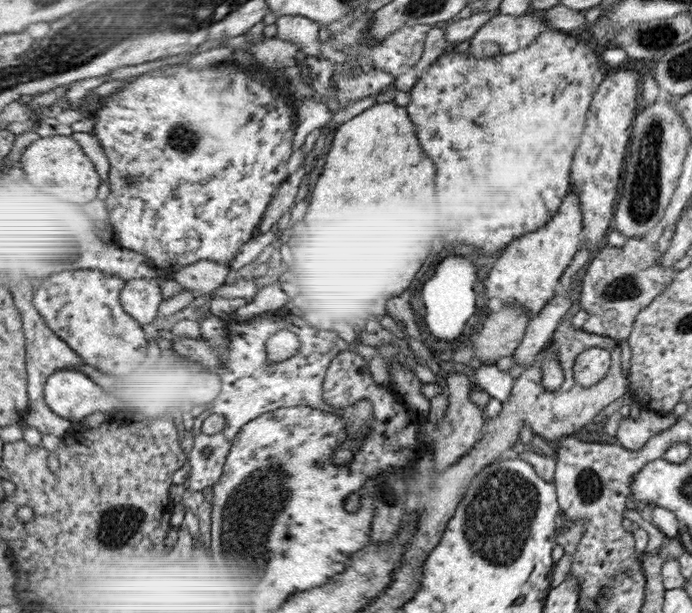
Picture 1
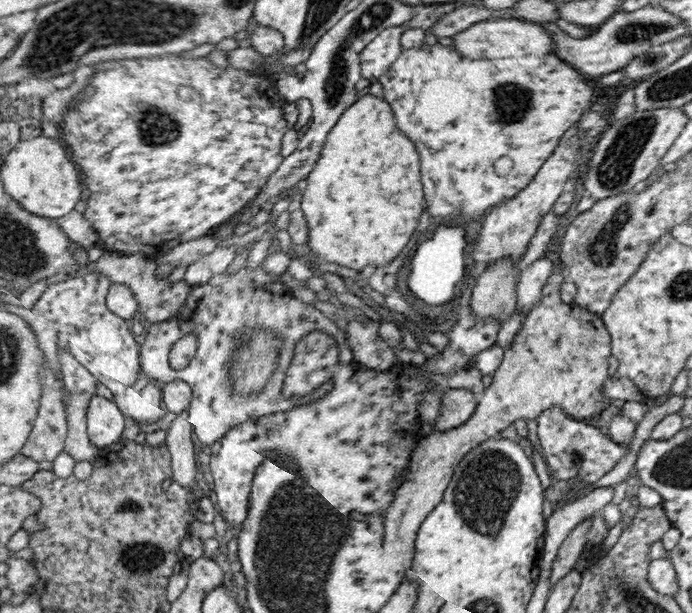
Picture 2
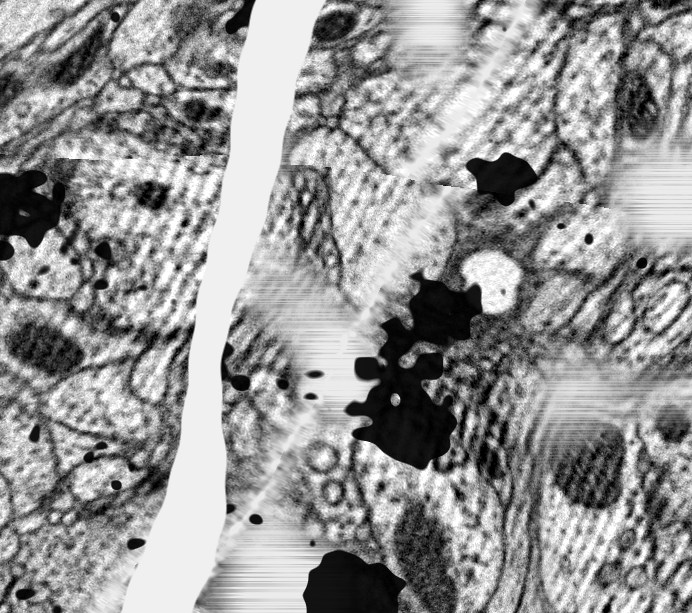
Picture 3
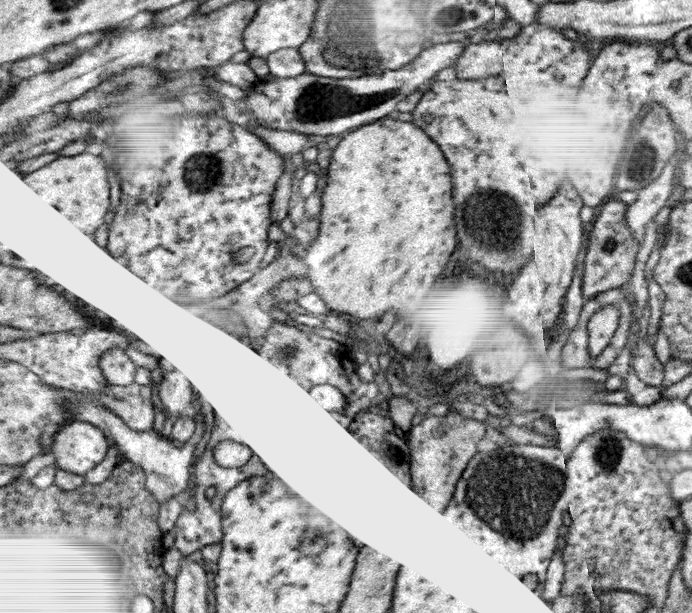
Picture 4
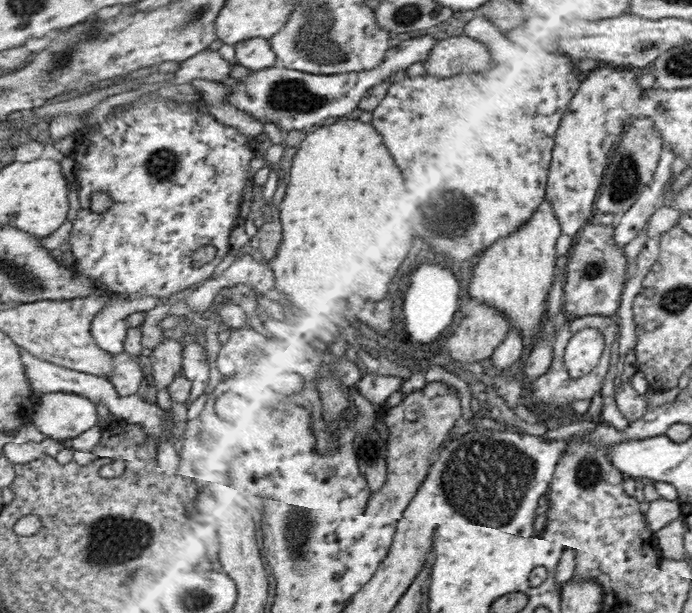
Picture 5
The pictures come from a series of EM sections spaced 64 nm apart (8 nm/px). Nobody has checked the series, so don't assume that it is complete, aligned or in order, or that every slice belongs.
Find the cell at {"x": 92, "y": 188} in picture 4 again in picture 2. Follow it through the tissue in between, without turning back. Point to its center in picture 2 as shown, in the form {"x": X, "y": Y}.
{"x": 39, "y": 172}

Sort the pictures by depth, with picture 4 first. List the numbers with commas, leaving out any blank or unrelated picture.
4, 5, 3, 1, 2

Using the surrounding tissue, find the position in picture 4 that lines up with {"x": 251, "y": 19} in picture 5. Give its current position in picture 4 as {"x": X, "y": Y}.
{"x": 283, "y": 29}

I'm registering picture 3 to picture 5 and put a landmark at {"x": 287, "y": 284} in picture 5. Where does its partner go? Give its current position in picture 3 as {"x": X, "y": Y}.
{"x": 349, "y": 296}

